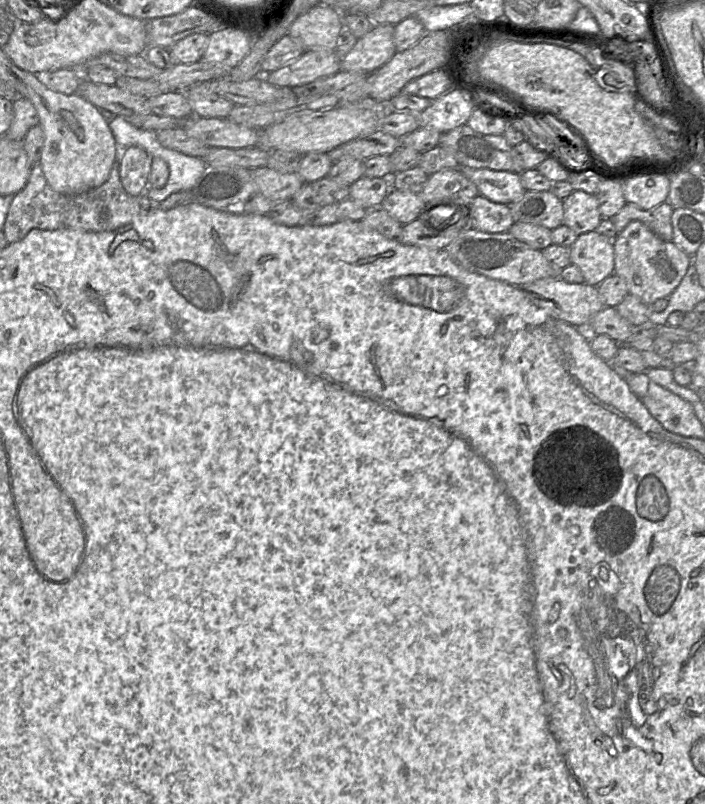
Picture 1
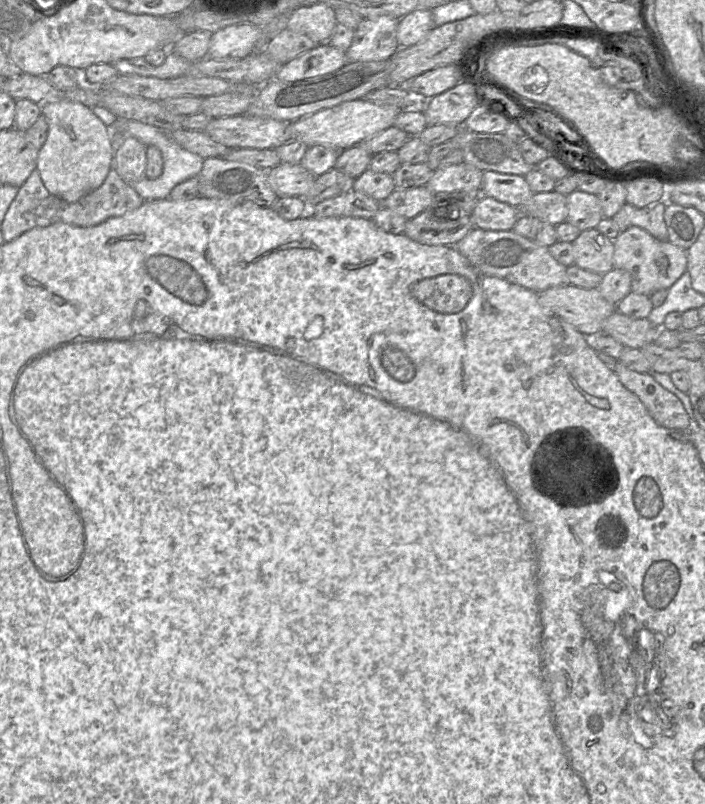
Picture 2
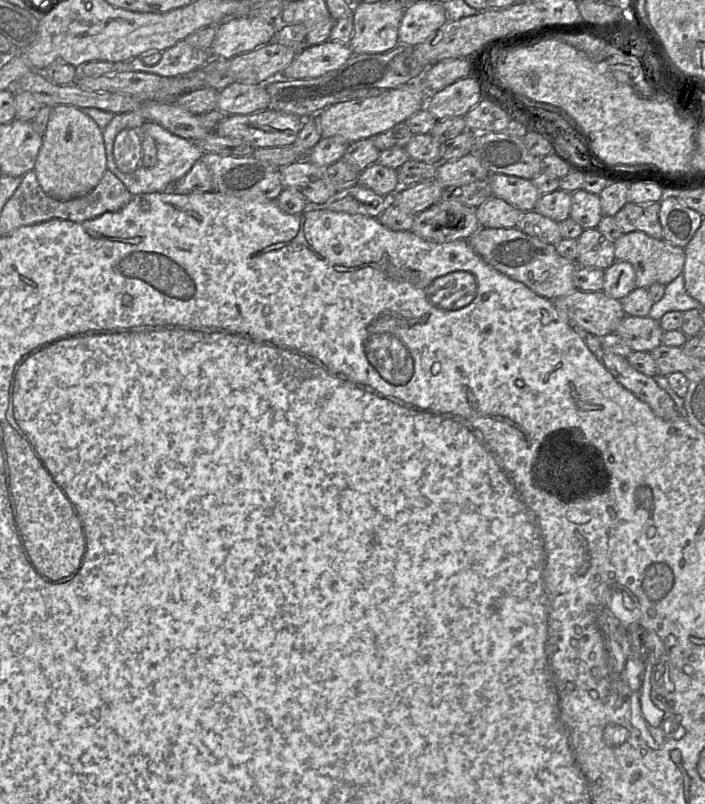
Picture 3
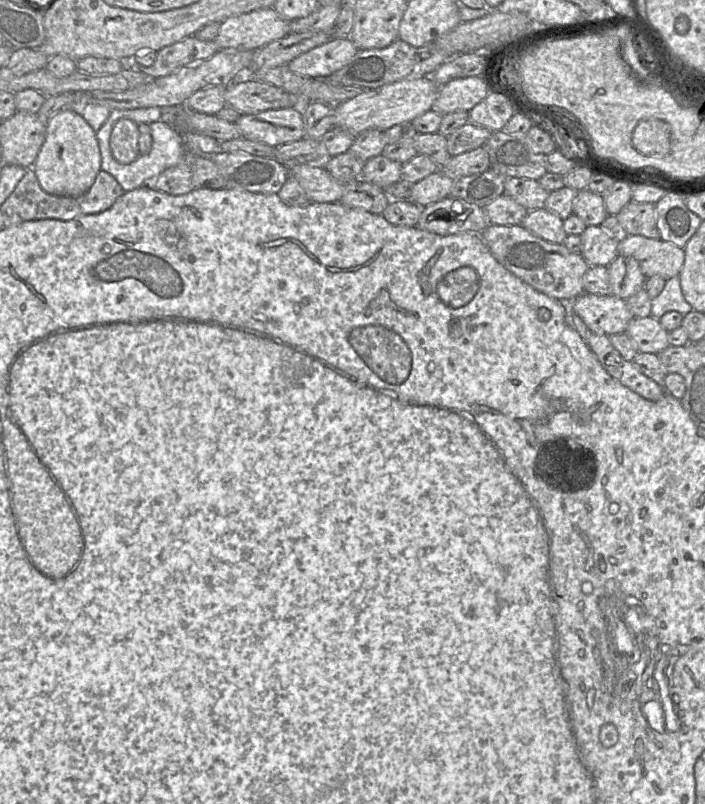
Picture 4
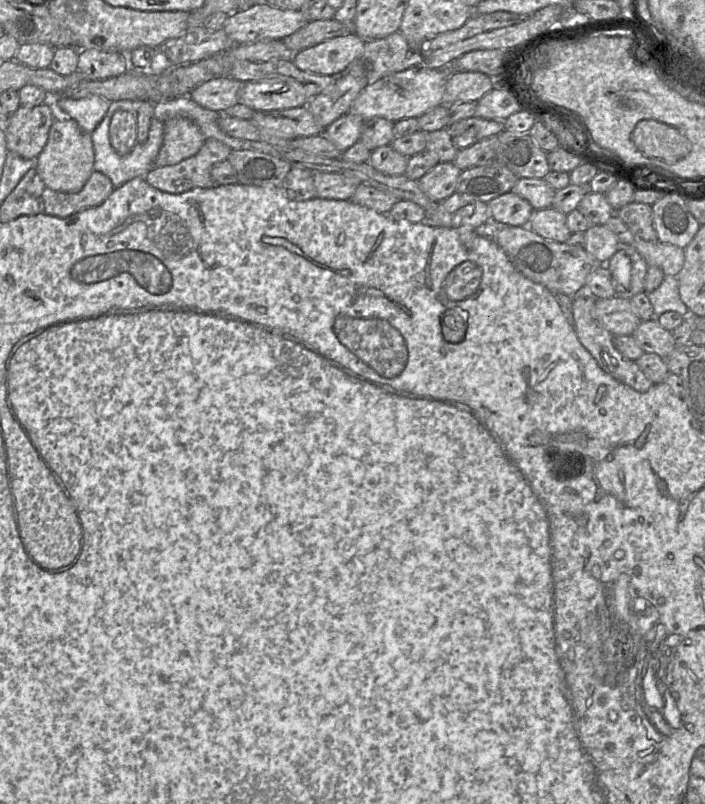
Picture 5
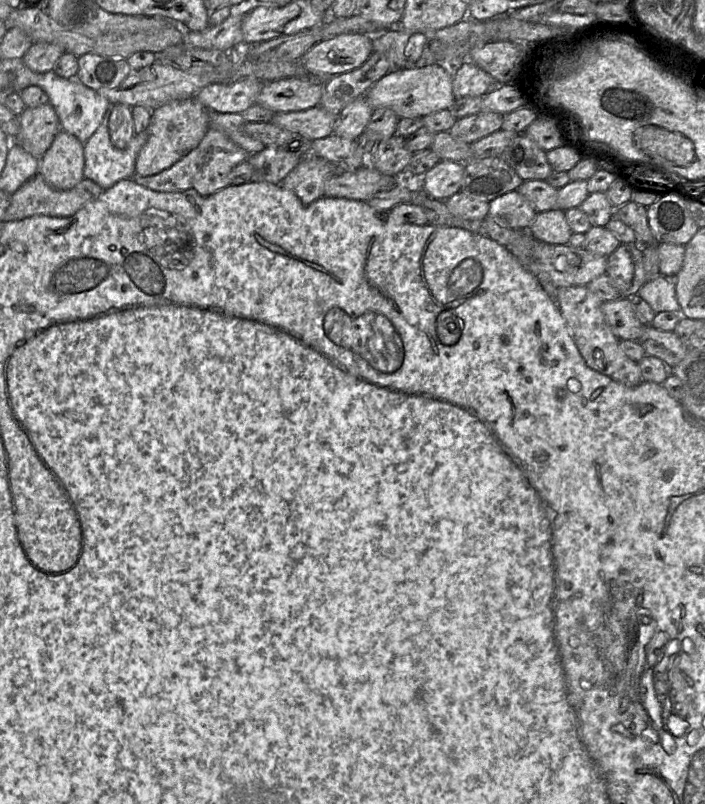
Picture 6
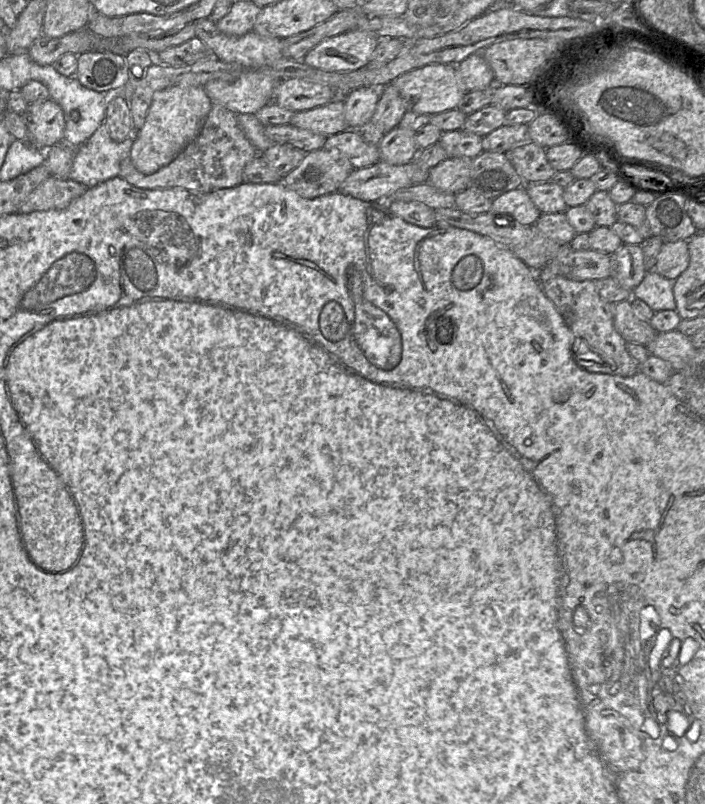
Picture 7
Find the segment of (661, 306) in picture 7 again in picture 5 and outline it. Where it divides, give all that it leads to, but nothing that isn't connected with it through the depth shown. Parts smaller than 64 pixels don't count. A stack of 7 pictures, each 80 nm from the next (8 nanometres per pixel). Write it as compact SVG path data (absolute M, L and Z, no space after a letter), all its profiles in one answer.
M665 275L662 283L652 292L646 292L654 310L659 317L664 312L675 311L686 317L689 309L680 298L677 276Z

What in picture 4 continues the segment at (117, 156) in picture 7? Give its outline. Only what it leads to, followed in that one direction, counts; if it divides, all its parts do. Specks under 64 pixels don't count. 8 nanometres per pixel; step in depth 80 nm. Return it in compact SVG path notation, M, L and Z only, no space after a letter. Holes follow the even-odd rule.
M147 107L130 110L114 109L110 111L108 119L96 132L100 154L101 170L112 175L126 192L143 186L152 186L151 183L163 171L180 164L187 158L187 149L184 137L168 124L161 122L161 107ZM121 118L128 118L136 123L149 124L152 135L152 148L146 155L140 155L130 164L121 164L113 156L110 148L110 136L114 124Z

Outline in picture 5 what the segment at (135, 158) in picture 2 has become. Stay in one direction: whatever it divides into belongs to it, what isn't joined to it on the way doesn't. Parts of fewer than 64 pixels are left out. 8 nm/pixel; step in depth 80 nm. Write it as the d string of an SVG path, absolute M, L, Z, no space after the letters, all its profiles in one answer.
M118 110L114 113L109 127L109 139L118 154L131 152L137 144L137 124L132 112Z

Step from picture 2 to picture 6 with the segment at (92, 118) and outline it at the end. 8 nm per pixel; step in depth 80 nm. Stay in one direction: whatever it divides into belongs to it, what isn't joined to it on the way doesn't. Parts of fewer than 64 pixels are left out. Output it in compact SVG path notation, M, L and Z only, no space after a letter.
M63 130L39 158L39 174L53 188L69 190L85 177L84 144Z

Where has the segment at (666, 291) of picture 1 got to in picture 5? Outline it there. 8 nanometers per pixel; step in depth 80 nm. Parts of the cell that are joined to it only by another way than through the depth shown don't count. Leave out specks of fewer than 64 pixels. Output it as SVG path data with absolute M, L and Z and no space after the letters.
M634 237L631 244L644 258L648 266L657 266L665 275L677 276L684 265L684 248L660 241L645 241Z

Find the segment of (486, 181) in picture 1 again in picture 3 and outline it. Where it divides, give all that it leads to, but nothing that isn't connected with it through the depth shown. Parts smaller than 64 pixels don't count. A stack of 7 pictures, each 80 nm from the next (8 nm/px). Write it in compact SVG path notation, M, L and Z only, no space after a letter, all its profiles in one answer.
M489 173L488 181L494 196L505 200L521 212L532 211L542 195L532 179Z

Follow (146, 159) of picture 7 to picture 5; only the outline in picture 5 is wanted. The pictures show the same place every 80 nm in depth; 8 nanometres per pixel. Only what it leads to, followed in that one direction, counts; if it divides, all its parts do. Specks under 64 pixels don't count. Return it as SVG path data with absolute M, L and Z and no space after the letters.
M174 117L163 124L163 143L154 161L154 167L177 164L197 154L203 146L206 138L191 120Z

